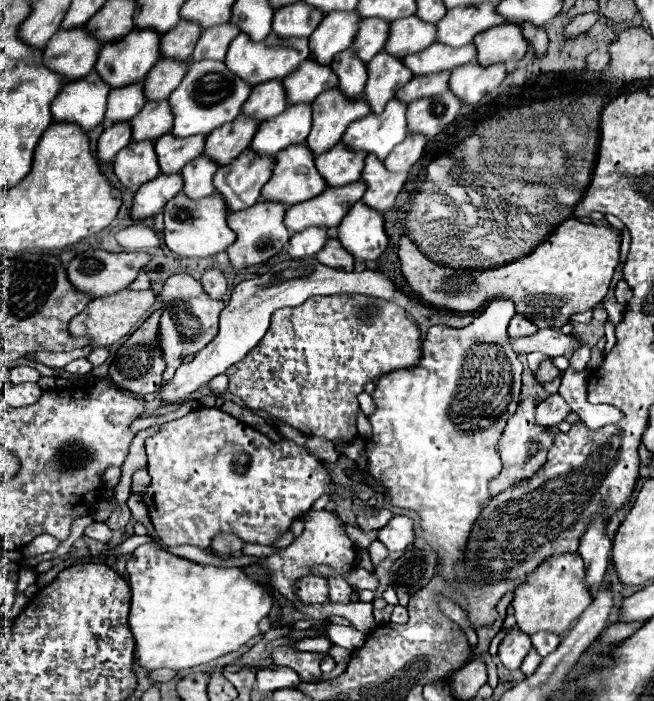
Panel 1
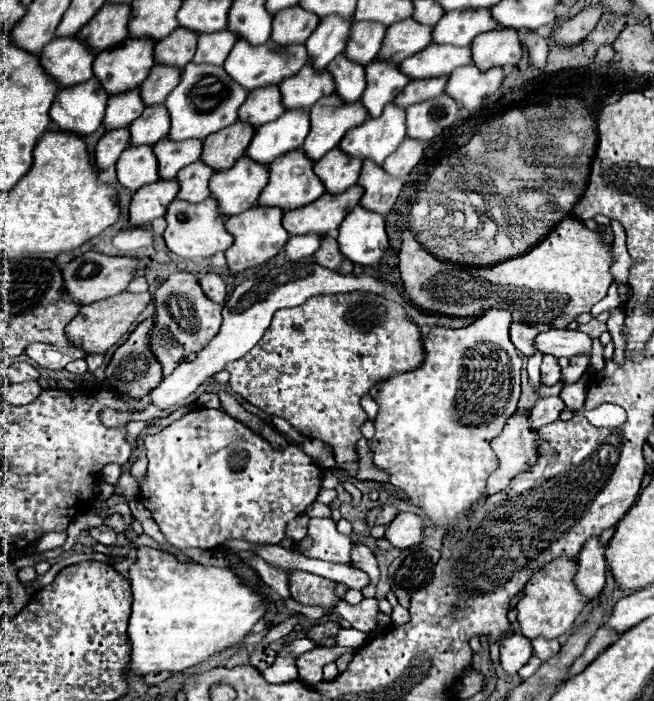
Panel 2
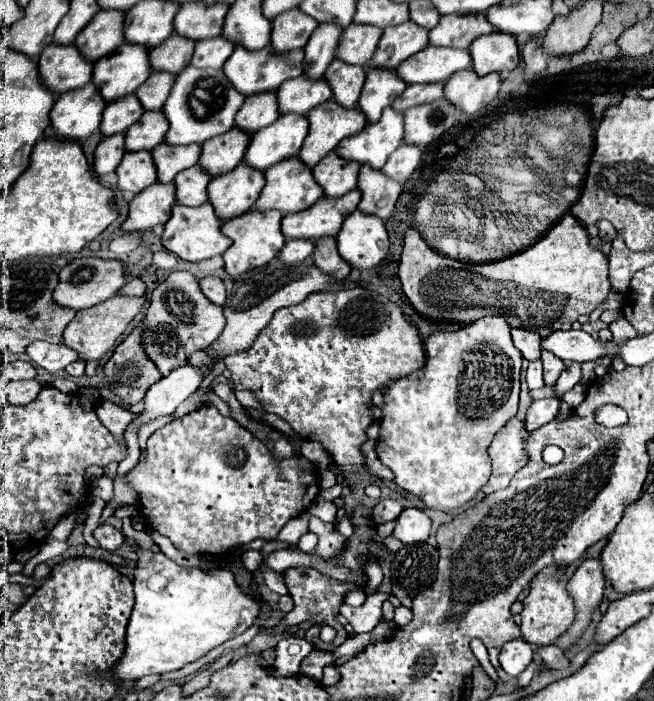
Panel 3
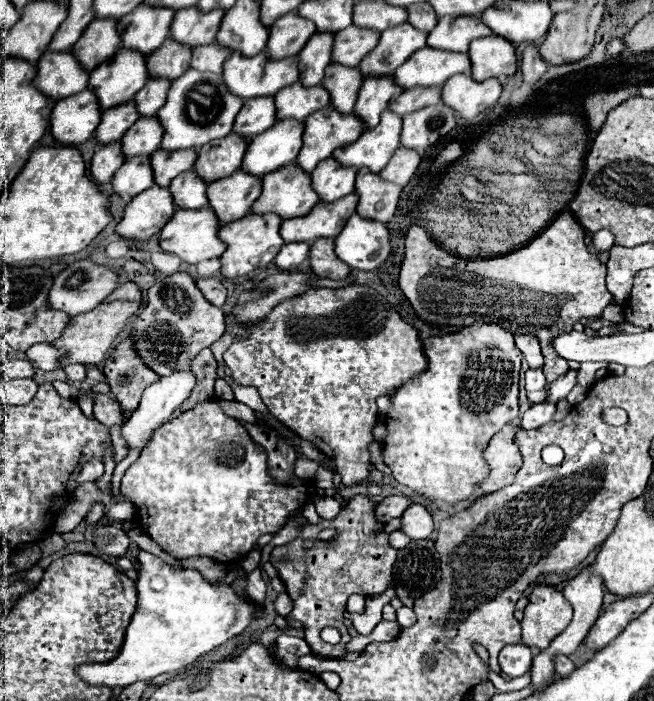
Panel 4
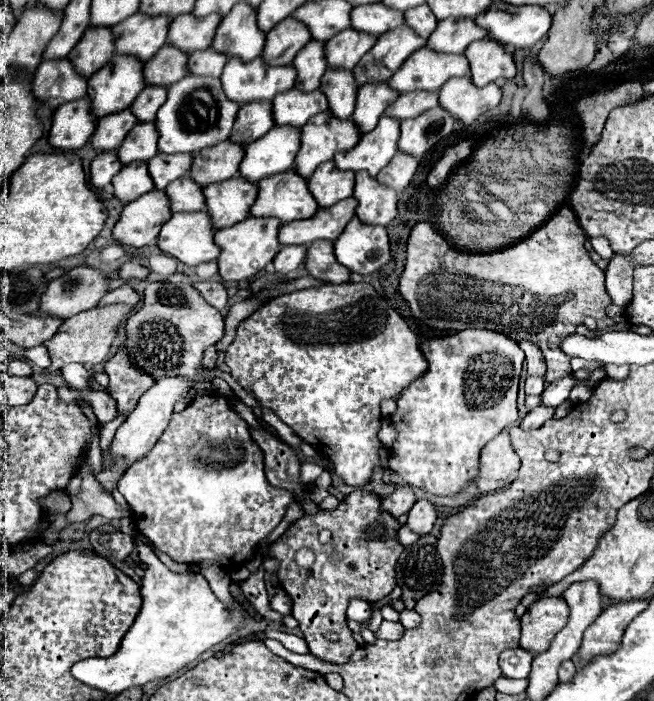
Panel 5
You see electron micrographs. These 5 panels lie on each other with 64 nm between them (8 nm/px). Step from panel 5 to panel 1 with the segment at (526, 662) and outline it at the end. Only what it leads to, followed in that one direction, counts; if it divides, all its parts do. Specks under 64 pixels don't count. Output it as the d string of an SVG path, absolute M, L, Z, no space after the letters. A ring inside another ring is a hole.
M510 630L508 636L500 642L498 646L498 658L502 660L502 664L508 668L508 670L518 670L528 654L528 650L532 648L532 642L530 642L530 636L520 632L520 630Z

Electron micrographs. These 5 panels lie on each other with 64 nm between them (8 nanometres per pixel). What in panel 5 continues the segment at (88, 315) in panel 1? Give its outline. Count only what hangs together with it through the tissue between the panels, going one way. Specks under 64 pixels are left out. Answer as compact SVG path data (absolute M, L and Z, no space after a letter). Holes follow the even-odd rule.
M110 304L104 308L92 308L92 310L80 312L72 318L66 318L62 322L62 326L58 328L58 332L50 340L44 342L44 346L48 348L48 354L50 354L50 366L44 370L56 372L62 366L72 364L72 362L86 364L86 366L94 366L94 364L104 362L104 358L112 346L112 340L116 336L116 328L126 318L126 314L130 310L132 310L132 306L128 306L128 304Z

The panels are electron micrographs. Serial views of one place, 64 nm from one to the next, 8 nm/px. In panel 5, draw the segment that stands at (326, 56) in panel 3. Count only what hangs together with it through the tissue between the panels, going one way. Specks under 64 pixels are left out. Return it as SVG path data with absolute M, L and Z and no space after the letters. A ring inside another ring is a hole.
M308 42L308 46L304 50L300 50L300 54L294 58L292 66L298 72L296 78L296 86L302 92L314 92L320 86L320 78L324 76L326 68L324 66L324 44L322 42Z

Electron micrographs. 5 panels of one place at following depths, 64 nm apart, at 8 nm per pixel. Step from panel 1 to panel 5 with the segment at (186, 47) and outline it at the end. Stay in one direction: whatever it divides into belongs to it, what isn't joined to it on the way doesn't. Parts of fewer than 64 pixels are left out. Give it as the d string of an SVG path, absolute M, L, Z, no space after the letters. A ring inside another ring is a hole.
M164 46L164 50L160 50L160 54L156 54L156 58L152 58L152 62L148 62L148 66L144 66L144 82L148 86L172 86L178 80L182 80L188 74L188 56L180 54L174 46Z

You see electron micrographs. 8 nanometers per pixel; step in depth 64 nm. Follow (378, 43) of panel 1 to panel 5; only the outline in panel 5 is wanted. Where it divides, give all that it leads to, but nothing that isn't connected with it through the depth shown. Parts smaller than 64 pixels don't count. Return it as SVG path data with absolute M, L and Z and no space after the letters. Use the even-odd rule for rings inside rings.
M352 28L344 30L344 34L336 34L336 38L324 46L328 68L352 70L356 62L374 46L374 42L376 38L364 38L364 34L356 34Z

